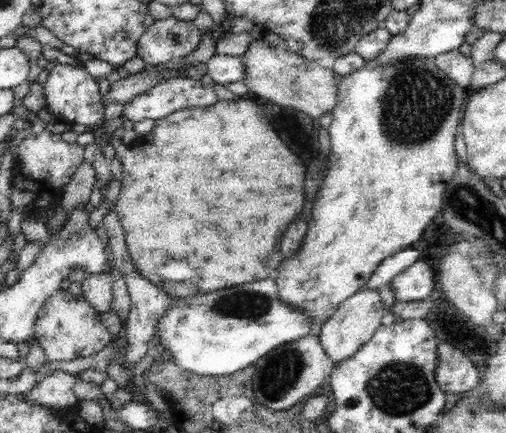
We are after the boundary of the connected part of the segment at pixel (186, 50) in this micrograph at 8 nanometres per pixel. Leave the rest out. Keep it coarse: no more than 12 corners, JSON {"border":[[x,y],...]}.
{"border":[[192,20],[156,21],[138,41],[146,64],[184,58],[203,35]]}

